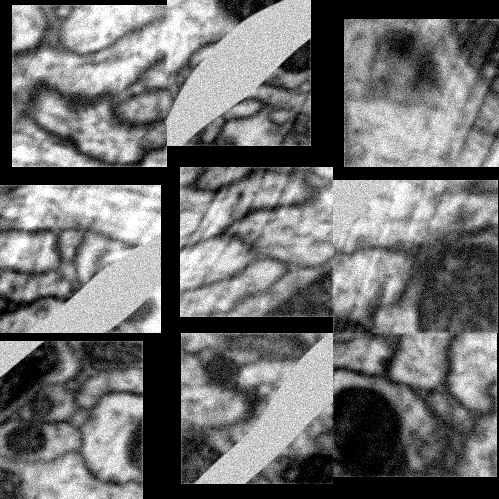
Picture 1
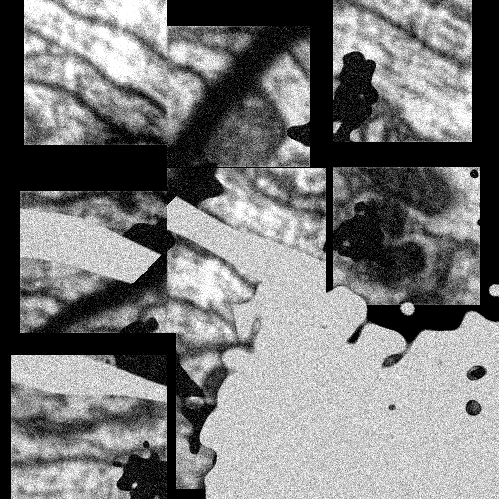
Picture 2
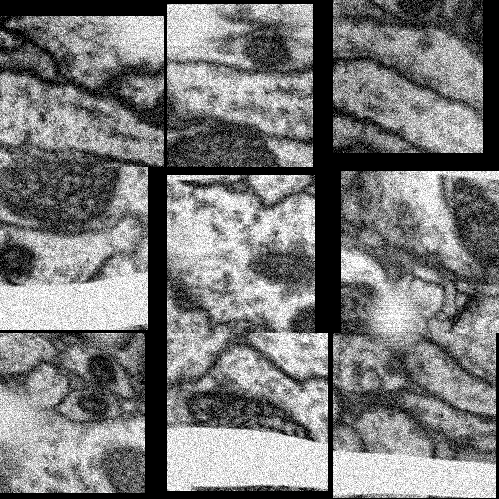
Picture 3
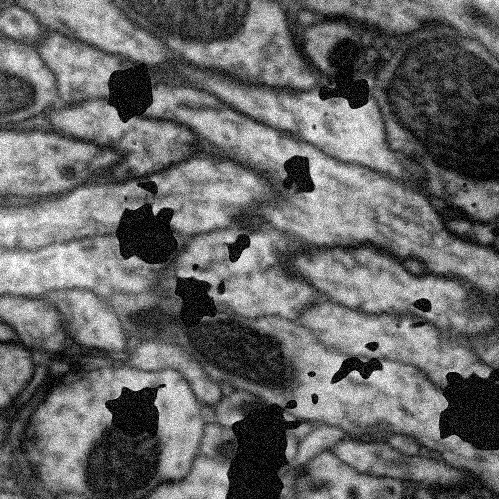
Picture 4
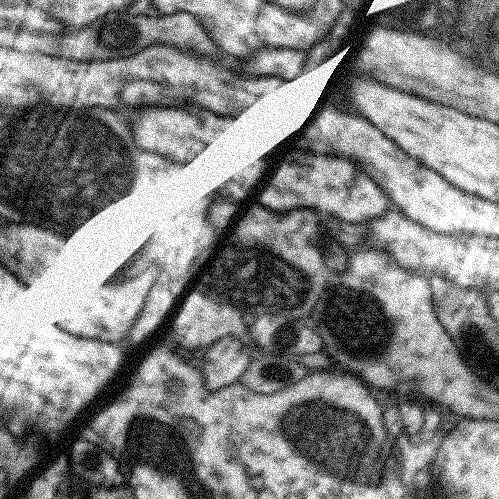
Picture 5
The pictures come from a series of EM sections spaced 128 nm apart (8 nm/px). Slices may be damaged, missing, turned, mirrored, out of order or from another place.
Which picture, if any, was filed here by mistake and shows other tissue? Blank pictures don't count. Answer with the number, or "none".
none

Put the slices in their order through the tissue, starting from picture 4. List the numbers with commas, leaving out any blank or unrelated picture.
4, 2, 1, 5, 3

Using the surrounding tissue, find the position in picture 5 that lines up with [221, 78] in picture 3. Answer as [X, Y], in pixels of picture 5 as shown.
[63, 66]

